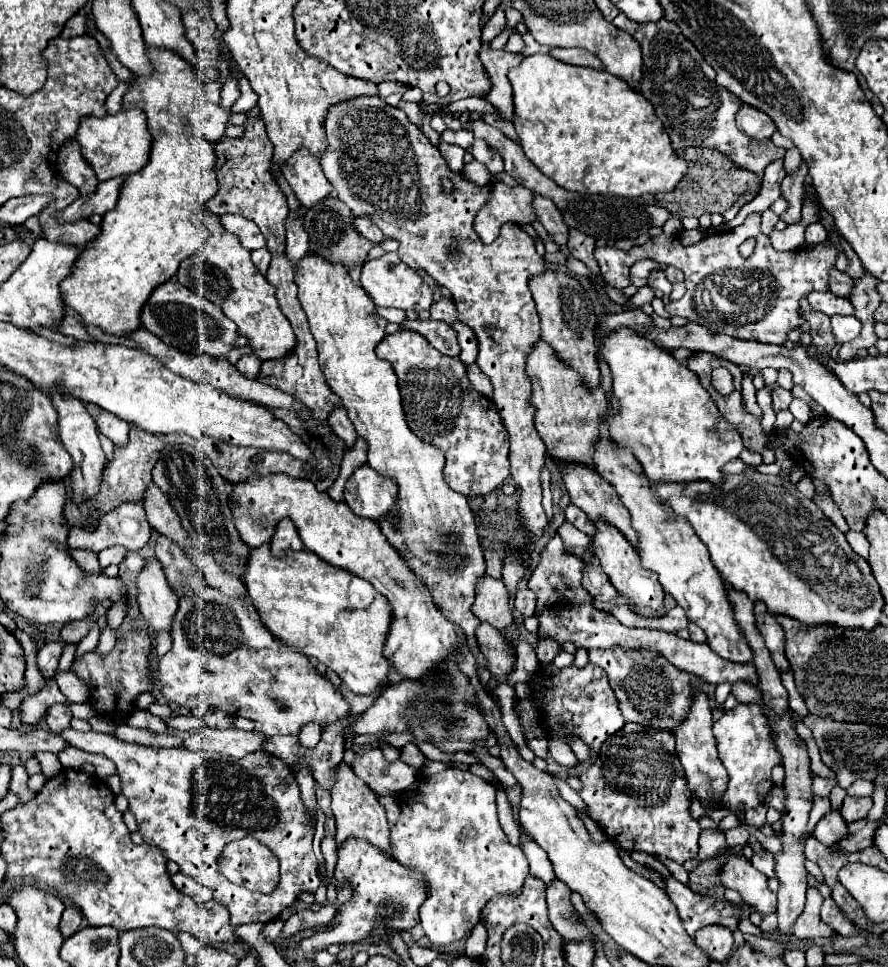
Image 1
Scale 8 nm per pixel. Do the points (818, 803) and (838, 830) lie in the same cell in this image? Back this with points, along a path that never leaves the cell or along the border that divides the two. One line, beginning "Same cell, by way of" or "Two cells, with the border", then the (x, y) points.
Two cells, with the border (810, 833), (814, 830), (814, 827), (817, 825), (817, 822), (820, 822), (821, 818), (824, 818), (830, 811), (832, 811)

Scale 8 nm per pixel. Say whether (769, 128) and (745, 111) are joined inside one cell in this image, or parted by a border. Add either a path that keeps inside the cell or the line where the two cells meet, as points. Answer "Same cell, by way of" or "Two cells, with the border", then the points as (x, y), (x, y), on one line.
Same cell, by way of (759, 117)

